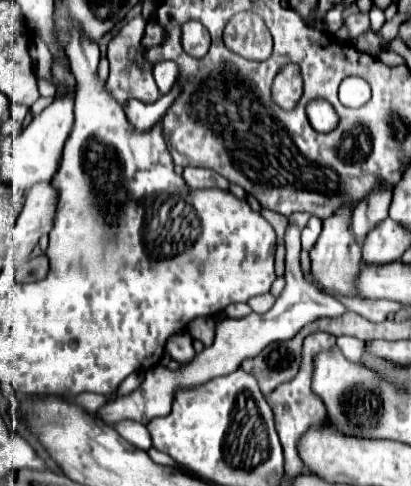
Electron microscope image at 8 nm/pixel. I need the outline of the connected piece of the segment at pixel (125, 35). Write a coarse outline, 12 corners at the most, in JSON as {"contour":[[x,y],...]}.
{"contour":[[132,18],[108,44],[108,90],[158,100],[142,48],[146,20]]}

